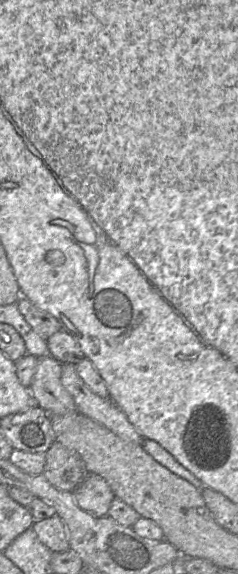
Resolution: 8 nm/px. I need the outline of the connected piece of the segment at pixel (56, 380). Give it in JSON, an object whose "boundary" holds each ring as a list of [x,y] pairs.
{"boundary":[[[51,356],[38,357],[31,393],[39,407],[50,415],[68,415],[77,412],[73,397],[61,381],[62,363]]]}

